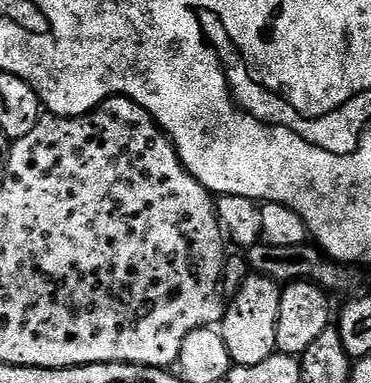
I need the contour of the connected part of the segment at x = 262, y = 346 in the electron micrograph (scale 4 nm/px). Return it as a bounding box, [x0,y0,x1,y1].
[219,273,282,365]

